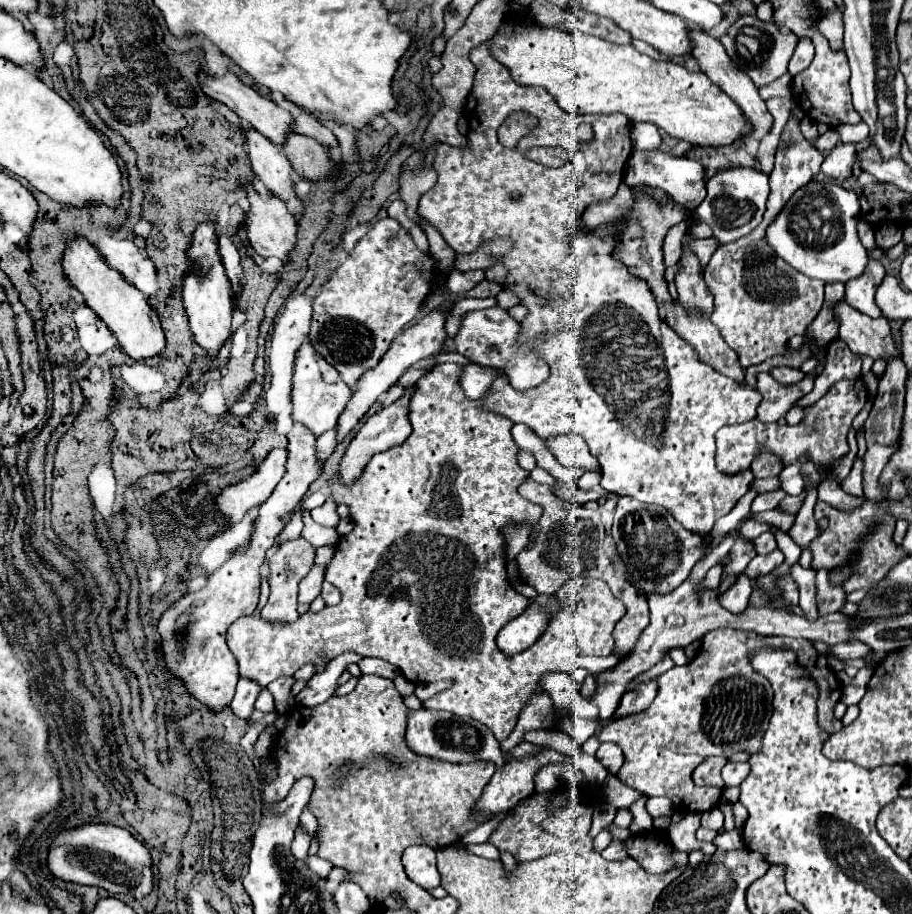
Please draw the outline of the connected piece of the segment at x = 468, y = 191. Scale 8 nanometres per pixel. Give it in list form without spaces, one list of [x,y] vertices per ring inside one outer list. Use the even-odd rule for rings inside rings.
[[[482,43],[478,47],[474,47],[470,51],[470,59],[472,63],[476,65],[476,77],[474,77],[474,87],[468,95],[468,101],[466,101],[466,111],[464,111],[464,117],[470,125],[468,129],[468,147],[466,149],[454,149],[450,145],[440,145],[438,151],[436,151],[436,159],[434,159],[434,169],[438,173],[438,183],[420,197],[420,203],[418,203],[418,213],[422,219],[426,219],[434,229],[440,231],[440,235],[444,237],[444,241],[448,243],[448,247],[452,247],[456,253],[474,253],[480,245],[488,243],[488,241],[494,241],[494,239],[510,239],[514,243],[512,251],[508,251],[506,255],[500,257],[500,261],[496,265],[502,265],[506,267],[506,279],[502,283],[502,289],[508,289],[512,293],[516,293],[516,297],[520,299],[520,305],[528,307],[528,313],[526,317],[520,321],[520,333],[516,337],[516,345],[526,345],[534,355],[538,355],[540,359],[544,359],[550,367],[550,377],[534,387],[534,389],[524,389],[524,391],[518,391],[510,385],[504,369],[496,369],[496,379],[492,381],[490,389],[486,391],[484,397],[478,399],[480,407],[484,411],[492,411],[492,413],[498,413],[498,415],[504,415],[508,419],[512,419],[514,423],[524,423],[528,425],[540,439],[550,439],[550,437],[556,437],[556,435],[562,435],[562,433],[578,433],[584,437],[584,441],[588,443],[590,447],[590,453],[598,459],[600,467],[602,467],[602,487],[610,493],[616,493],[616,495],[630,495],[642,503],[648,503],[648,505],[660,505],[664,507],[666,511],[670,511],[688,531],[696,531],[696,533],[710,533],[716,519],[730,513],[730,509],[736,505],[736,501],[750,489],[750,483],[754,479],[752,471],[750,469],[744,469],[742,473],[734,473],[734,475],[724,475],[718,471],[716,467],[716,431],[724,425],[736,425],[736,423],[746,423],[750,419],[756,417],[756,407],[758,403],[762,401],[762,397],[752,389],[752,387],[738,387],[734,381],[730,381],[728,377],[716,373],[714,369],[710,369],[710,365],[704,365],[704,363],[698,363],[698,357],[694,353],[694,349],[682,341],[678,337],[678,333],[674,333],[674,329],[670,329],[670,325],[666,325],[666,321],[662,321],[660,317],[660,311],[654,303],[654,295],[650,293],[648,289],[648,283],[640,277],[634,277],[630,273],[630,269],[614,257],[614,251],[616,251],[616,235],[600,235],[596,229],[588,229],[588,227],[580,227],[578,223],[582,223],[582,215],[586,211],[586,207],[590,203],[598,203],[598,201],[606,201],[606,199],[612,199],[618,191],[618,185],[622,181],[622,175],[624,175],[624,165],[632,153],[632,141],[630,141],[630,121],[624,117],[624,115],[570,115],[566,113],[564,109],[558,107],[558,103],[554,101],[554,97],[546,91],[546,89],[540,89],[540,87],[522,87],[518,83],[512,81],[508,69],[504,65],[500,65],[490,53],[488,53],[488,45]],[[516,111],[528,111],[530,115],[534,115],[538,119],[536,127],[518,141],[518,145],[510,151],[506,147],[502,147],[498,143],[498,137],[496,137],[496,131],[498,127],[504,123],[504,119],[510,115],[510,113],[516,113]],[[580,123],[590,123],[592,125],[592,131],[594,131],[594,139],[592,141],[580,141],[576,137],[576,127]],[[530,147],[564,147],[568,151],[568,159],[562,167],[558,169],[548,169],[540,163],[534,163],[534,161],[526,161],[526,157],[522,155],[526,149]]]

